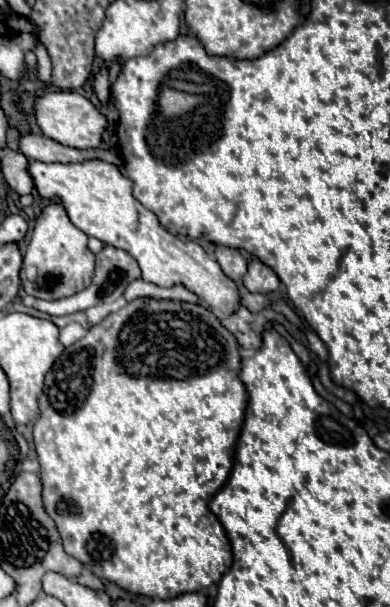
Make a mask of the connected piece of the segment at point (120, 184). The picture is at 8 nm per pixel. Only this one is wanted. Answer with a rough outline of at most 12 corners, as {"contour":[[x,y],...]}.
{"contour":[[102,160],[30,162],[42,198],[126,250],[144,282],[182,284],[220,318],[238,284],[182,242]]}

